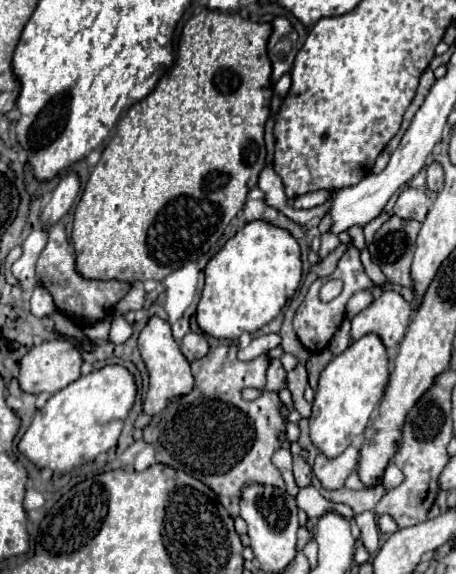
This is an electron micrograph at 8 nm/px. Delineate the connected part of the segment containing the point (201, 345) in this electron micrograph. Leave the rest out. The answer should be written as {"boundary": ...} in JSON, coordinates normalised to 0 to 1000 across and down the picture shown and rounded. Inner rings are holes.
{"boundary":[[[412,580],[404,587],[395,608],[399,608],[404,622],[421,632],[421,629],[430,629],[430,625],[439,625],[439,622],[447,622],[456,615],[456,594],[452,594],[452,587],[443,580]]]}

